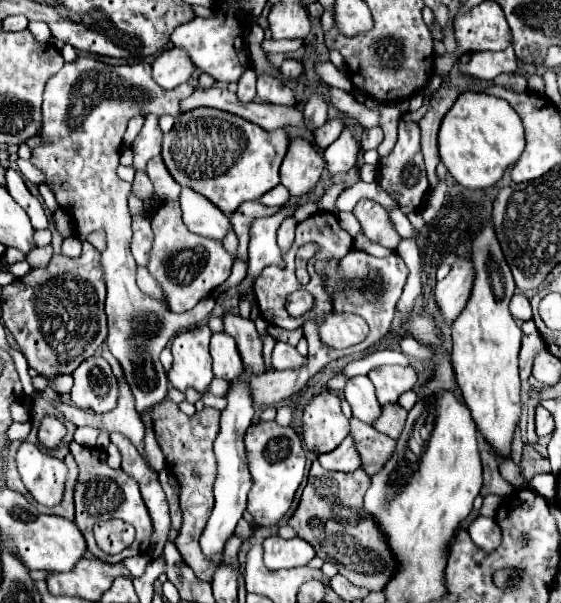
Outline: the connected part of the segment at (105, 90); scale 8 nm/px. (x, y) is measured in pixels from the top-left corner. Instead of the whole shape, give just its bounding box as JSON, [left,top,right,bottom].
[30,56,214,410]

